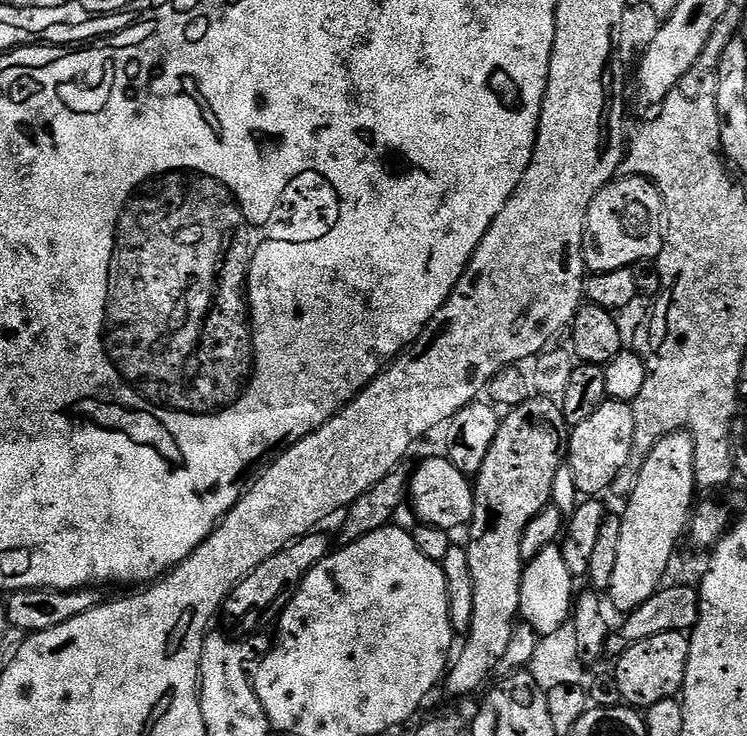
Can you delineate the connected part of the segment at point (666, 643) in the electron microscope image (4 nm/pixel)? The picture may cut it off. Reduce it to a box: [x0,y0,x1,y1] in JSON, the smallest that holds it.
[614,632,689,710]

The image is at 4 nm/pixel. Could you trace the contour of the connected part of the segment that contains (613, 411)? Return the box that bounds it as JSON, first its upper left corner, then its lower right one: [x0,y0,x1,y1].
[566,400,634,498]

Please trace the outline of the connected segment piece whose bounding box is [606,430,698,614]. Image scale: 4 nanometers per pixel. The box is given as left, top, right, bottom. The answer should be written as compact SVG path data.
M685 430L663 436L642 462L633 484L636 485L628 496L628 505L620 516L622 534L618 538L618 562L614 565L610 586L606 589L611 607L616 607L622 614L642 607L662 588L666 564L678 552L681 547L680 535L683 532L685 535L689 527L694 501L698 496L696 444L692 441L692 435Z

